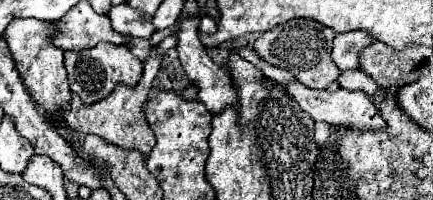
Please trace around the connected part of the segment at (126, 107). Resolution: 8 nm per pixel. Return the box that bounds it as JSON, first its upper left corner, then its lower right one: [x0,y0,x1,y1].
[62,52,160,154]

